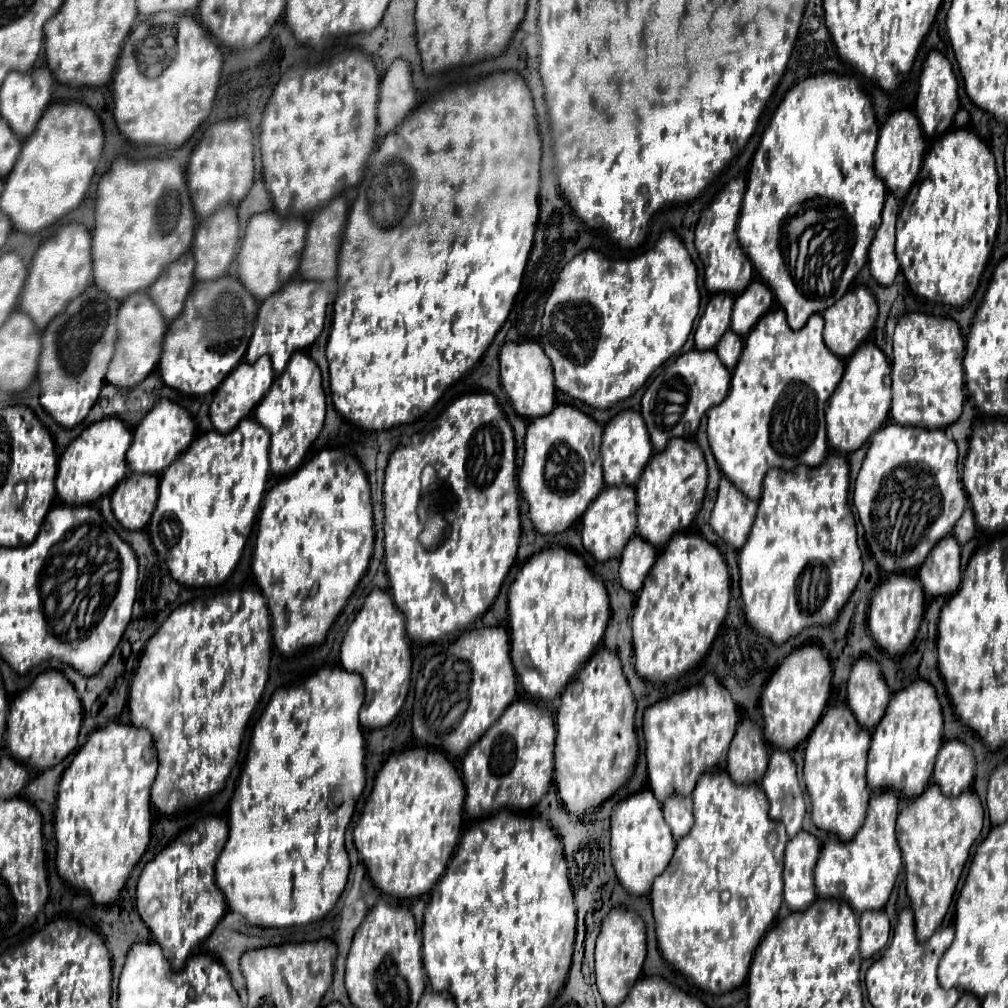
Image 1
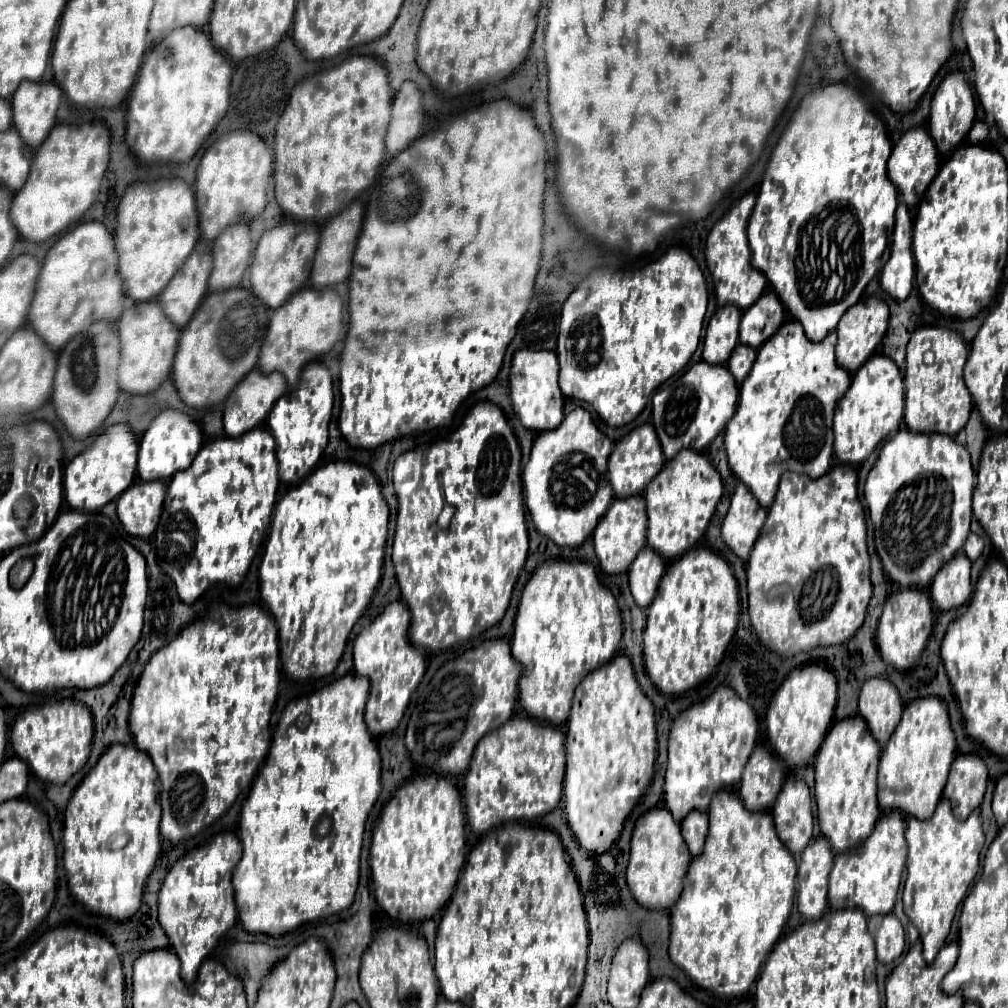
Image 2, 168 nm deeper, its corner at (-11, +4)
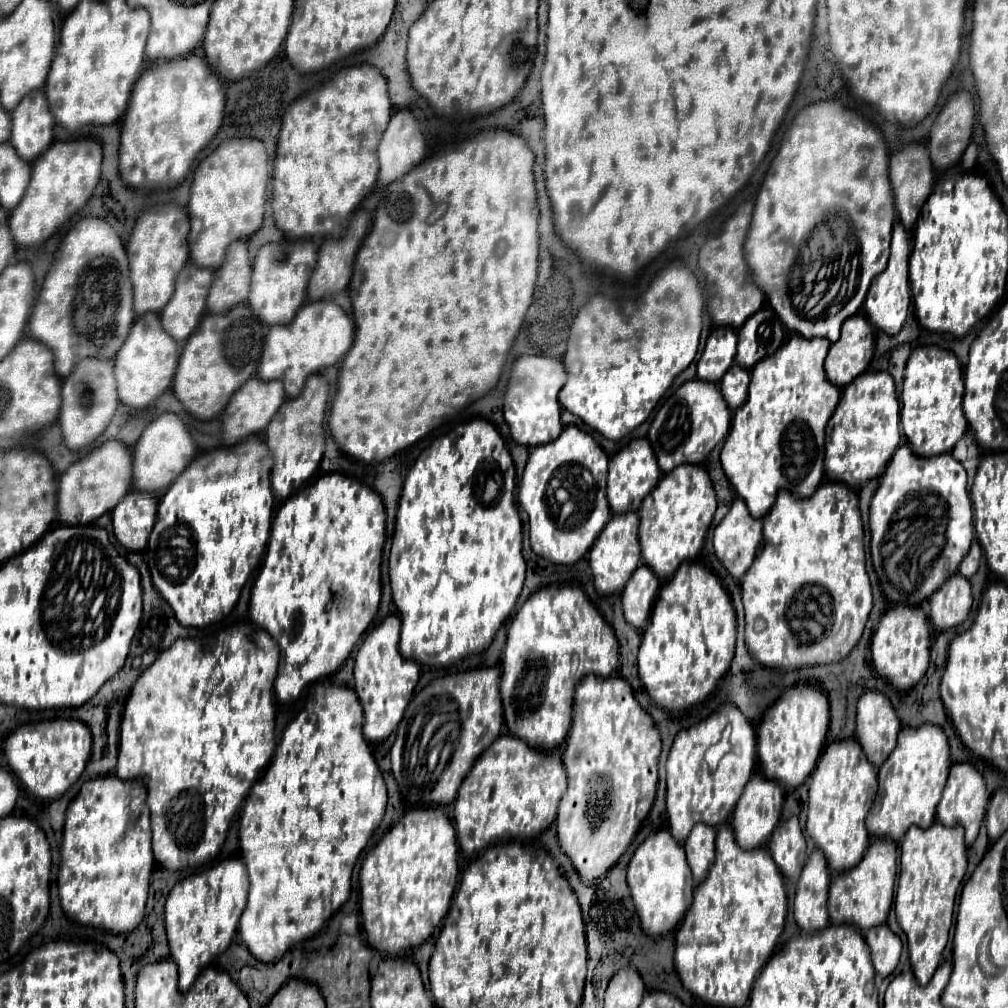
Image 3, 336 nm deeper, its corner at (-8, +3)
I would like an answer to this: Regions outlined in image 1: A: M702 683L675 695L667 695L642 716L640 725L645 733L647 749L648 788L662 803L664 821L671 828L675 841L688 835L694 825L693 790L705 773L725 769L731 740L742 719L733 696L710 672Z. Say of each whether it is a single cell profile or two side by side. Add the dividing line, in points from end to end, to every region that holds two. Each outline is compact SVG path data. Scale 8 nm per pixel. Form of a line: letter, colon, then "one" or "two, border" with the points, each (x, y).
A: two, border (691, 796), (672, 795), (662, 804)

